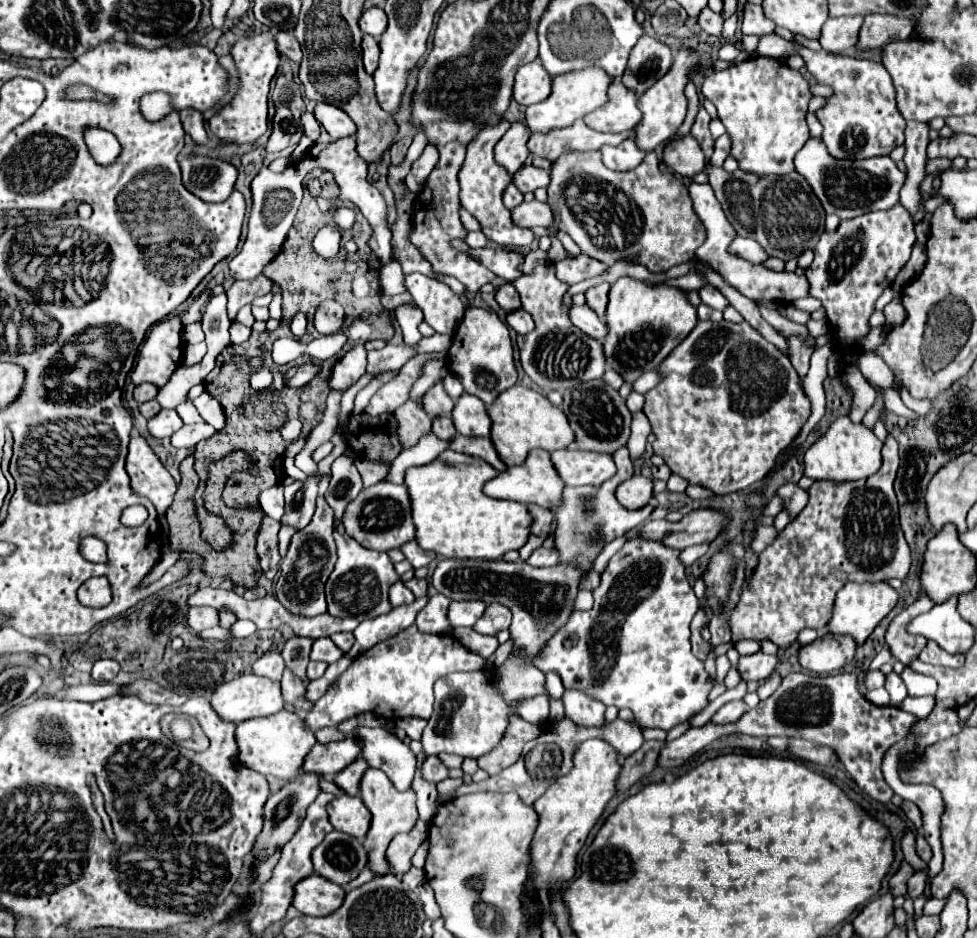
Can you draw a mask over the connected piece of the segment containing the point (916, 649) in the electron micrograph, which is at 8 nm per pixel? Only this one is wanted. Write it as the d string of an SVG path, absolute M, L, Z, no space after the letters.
M923 593L911 607L907 607L905 611L901 611L889 625L887 629L887 635L885 635L885 641L887 641L887 647L891 651L891 655L901 661L903 665L909 665L913 659L917 659L917 655L921 653L921 649L925 647L927 639L921 637L921 635L909 635L907 633L907 623L917 617L919 613L925 613L933 607L935 603Z

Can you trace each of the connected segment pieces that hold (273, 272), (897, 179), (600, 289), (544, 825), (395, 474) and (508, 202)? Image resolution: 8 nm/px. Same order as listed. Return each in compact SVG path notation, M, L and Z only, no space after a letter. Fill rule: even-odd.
M321 169L312 170L304 179L304 198L303 198L302 204L301 204L301 206L300 206L300 208L298 210L298 213L297 213L297 215L295 217L293 226L291 227L291 229L289 229L289 235L287 235L287 239L285 239L285 243L283 243L283 247L281 247L281 255L277 255L277 259L273 259L273 263L269 263L269 265L265 265L265 271L263 271L263 275L265 275L265 277L269 277L269 279L271 279L271 281L275 281L275 283L279 283L279 285L281 285L281 291L283 291L283 319L287 319L287 321L282 320L280 326L278 327L278 328L281 328L281 330L278 329L279 330L278 333L280 334L279 338L282 338L284 336L285 337L295 338L292 335L291 331L290 331L290 322L291 322L291 319L293 319L293 315L295 315L295 313L297 313L297 311L301 311L301 309L307 309L307 311L313 311L313 307L315 307L315 305L317 305L317 299L318 299L318 303L323 301L323 300L326 300L326 299L333 299L333 300L336 300L337 302L341 303L345 308L345 312L346 312L345 324L348 323L349 321L351 321L351 319L355 319L355 320L356 319L362 319L362 320L358 320L358 321L356 321L356 322L354 322L352 324L345 325L346 328L348 329L348 332L347 332L348 339L351 339L351 340L359 342L359 343L365 343L370 339L370 335L371 335L371 339L383 339L383 341L389 341L389 339L391 339L391 337L393 337L393 333L395 333L395 329L394 329L394 327L392 325L391 317L389 316L390 312L387 311L387 310L382 311L383 307L379 303L379 296L380 295L378 293L376 293L377 291L379 291L379 288L380 288L378 276L377 276L376 279L374 279L371 282L371 287L372 287L371 288L370 287L370 282L369 282L369 280L368 280L368 278L366 276L366 274L368 273L368 264L366 262L364 262L362 258L360 258L360 257L358 257L356 255L351 255L351 256L348 256L348 257L335 257L335 259L323 259L323 257L319 257L319 255L317 255L317 253L315 253L315 251L313 251L313 247L311 247L311 241L313 241L313 235L315 235L315 233L317 233L317 231L319 231L319 229L321 229L322 227L324 227L326 225L335 226L335 223L333 221L333 214L331 214L331 213L327 213L327 214L322 213L320 211L316 201L310 196L310 194L308 192L307 184L311 179L317 179L321 183L321 187L322 187L322 190L321 190L321 193L320 193L321 197L331 199L333 201L333 199L336 199L340 195L340 188L337 185L335 179L334 179L334 176L330 171L321 170ZM346 260L350 260L350 261L353 261L354 263L356 263L356 265L355 265L354 263L352 263L350 261L346 262L346 271L348 271L349 270L348 267L350 267L351 268L351 274L354 274L356 272L355 275L354 275L354 280L353 280L352 275L344 274L344 267L345 267L345 261ZM374 310L376 310L376 315L383 315L383 316L379 316L379 317L377 317L377 319L371 319L371 323L373 323L373 325L371 325L371 330L370 330L369 324L367 322L363 321L363 320L368 319L372 315L372 312L374 312Z
M809 139L795 157L795 169L811 185L827 215L853 219L869 211L891 209L899 203L899 189L905 183L905 173L897 169L891 157L869 159L833 159L821 139Z
M601 283L597 287L591 287L585 297L587 305L603 319L605 317L605 307L607 307L607 293L609 293L609 283Z
M589 739L577 747L577 755L573 755L573 771L557 779L547 793L535 801L533 807L539 813L539 825L531 847L531 873L527 879L531 887L541 887L547 891L551 887L559 887L561 881L573 879L575 857L585 845L589 831L605 811L605 805L617 795L619 773L619 751L603 739Z
M433 433L419 439L419 443L411 449L403 449L394 459L393 465L387 475L387 481L391 483L404 483L405 472L409 467L421 467L427 463L433 463L441 451L445 451L445 443L437 441Z
M509 183L509 185L505 187L505 191L503 191L503 203L505 203L505 207L513 209L513 207L517 207L521 201L523 201L521 191L517 191L517 187L515 187L513 183Z

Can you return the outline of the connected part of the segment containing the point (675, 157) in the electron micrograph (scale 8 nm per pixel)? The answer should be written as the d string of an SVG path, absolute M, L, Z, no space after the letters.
M691 135L671 141L663 151L663 161L673 173L681 177L693 177L701 173L707 163L699 143Z

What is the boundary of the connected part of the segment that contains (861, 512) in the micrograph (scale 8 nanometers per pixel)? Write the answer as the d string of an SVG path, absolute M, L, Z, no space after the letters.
M887 435L885 443L883 443L883 449L881 449L881 457L883 457L883 465L879 467L879 471L875 475L871 475L869 479L857 479L853 483L821 483L821 481L815 481L809 489L809 503L807 507L779 533L779 537L759 555L759 565L749 581L747 587L743 587L743 593L741 593L741 599L739 603L735 605L735 609L731 611L731 631L733 631L733 641L739 641L739 639L755 639L755 641L763 641L763 639L769 639L773 641L777 647L789 647L801 629L825 629L831 615L833 615L833 599L835 599L835 593L849 581L855 581L855 583L867 583L867 581L889 581L893 577L897 579L905 579L907 573L909 573L909 567L911 567L911 555L909 555L909 545L903 537L903 531L899 527L899 513L897 513L897 499L895 499L895 491L893 491L893 481L895 481L895 473L899 469L899 453L897 453L897 441L893 439L893 435Z

